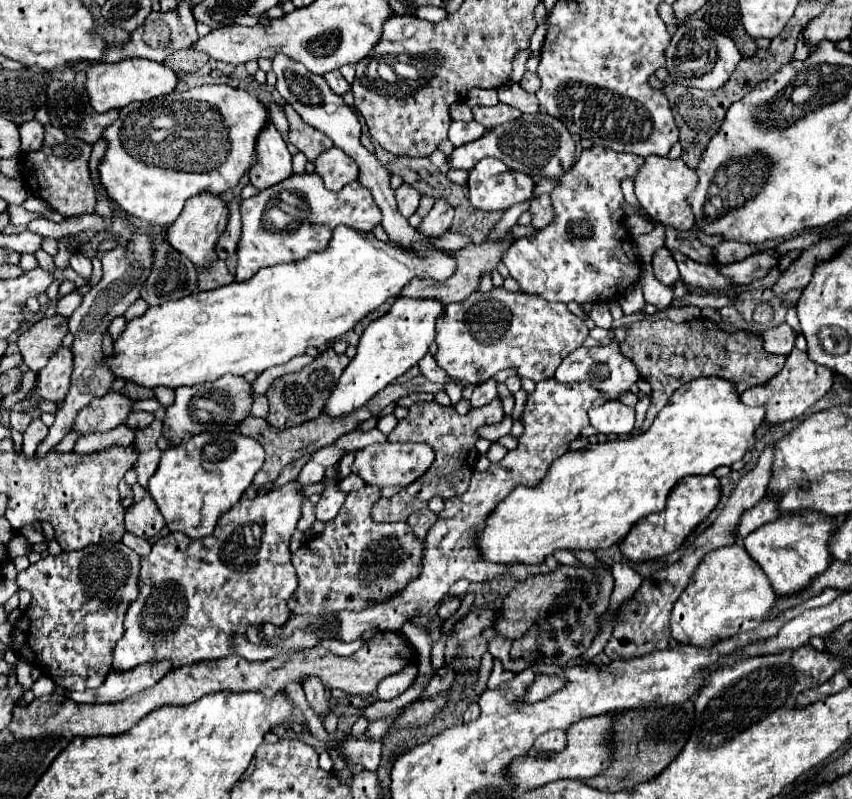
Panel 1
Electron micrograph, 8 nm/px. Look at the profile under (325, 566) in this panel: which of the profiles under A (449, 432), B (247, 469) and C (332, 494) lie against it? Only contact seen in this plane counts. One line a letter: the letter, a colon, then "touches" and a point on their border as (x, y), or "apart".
A: touches (383, 522)
B: apart
C: touches (339, 509)

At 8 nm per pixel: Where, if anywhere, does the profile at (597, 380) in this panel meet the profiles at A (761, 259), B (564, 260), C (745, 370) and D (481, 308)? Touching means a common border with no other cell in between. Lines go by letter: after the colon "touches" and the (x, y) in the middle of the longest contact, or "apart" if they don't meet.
A: apart
B: apart
C: touches (629, 359)
D: touches (564, 358)

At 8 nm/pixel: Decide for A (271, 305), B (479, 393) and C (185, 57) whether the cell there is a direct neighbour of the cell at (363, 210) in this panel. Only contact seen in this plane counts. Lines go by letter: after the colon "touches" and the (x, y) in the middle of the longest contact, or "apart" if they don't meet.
A: touches (307, 255)
B: apart
C: apart

